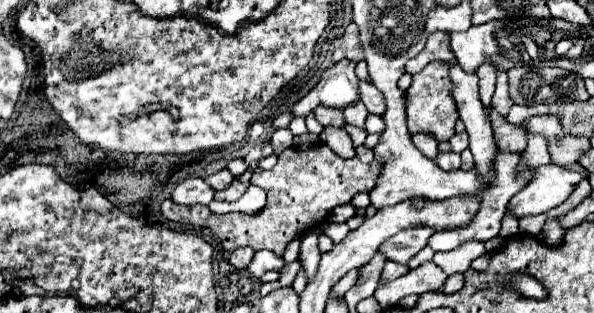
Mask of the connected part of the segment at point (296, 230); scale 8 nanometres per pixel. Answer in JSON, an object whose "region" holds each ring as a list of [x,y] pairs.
{"region":[[[316,144],[306,152],[298,152],[296,148],[288,148],[278,156],[278,164],[272,170],[254,170],[250,183],[264,188],[268,192],[268,202],[258,214],[212,214],[206,206],[180,206],[172,200],[162,204],[164,218],[182,224],[198,224],[202,228],[210,228],[218,236],[223,247],[223,258],[229,256],[240,246],[250,246],[254,250],[272,250],[278,256],[284,254],[288,242],[292,242],[298,234],[314,228],[316,222],[322,222],[332,208],[340,204],[348,204],[358,192],[370,192],[380,174],[380,164],[374,160],[372,164],[360,162],[356,156],[350,160],[334,154],[326,144]]]}

